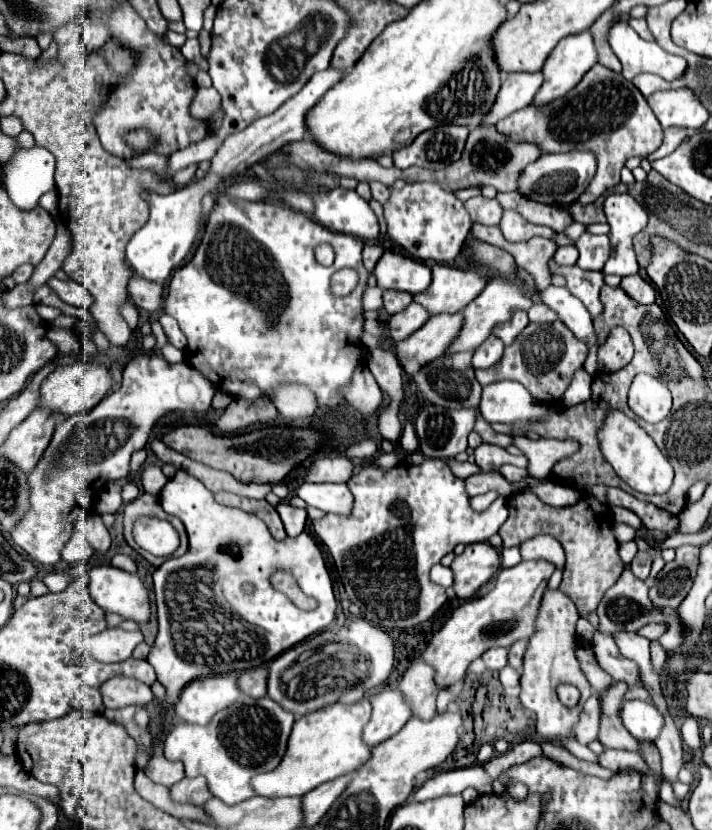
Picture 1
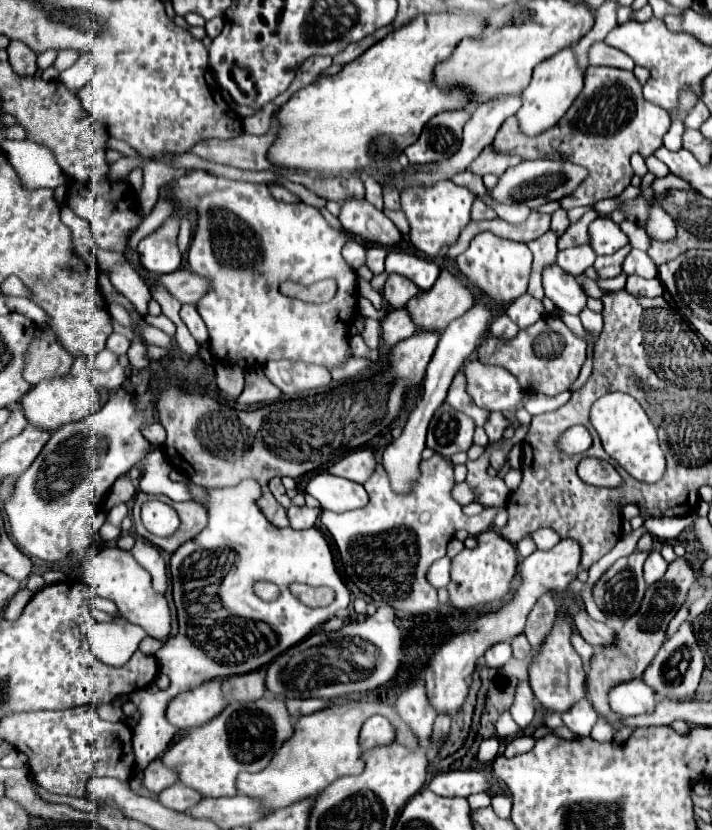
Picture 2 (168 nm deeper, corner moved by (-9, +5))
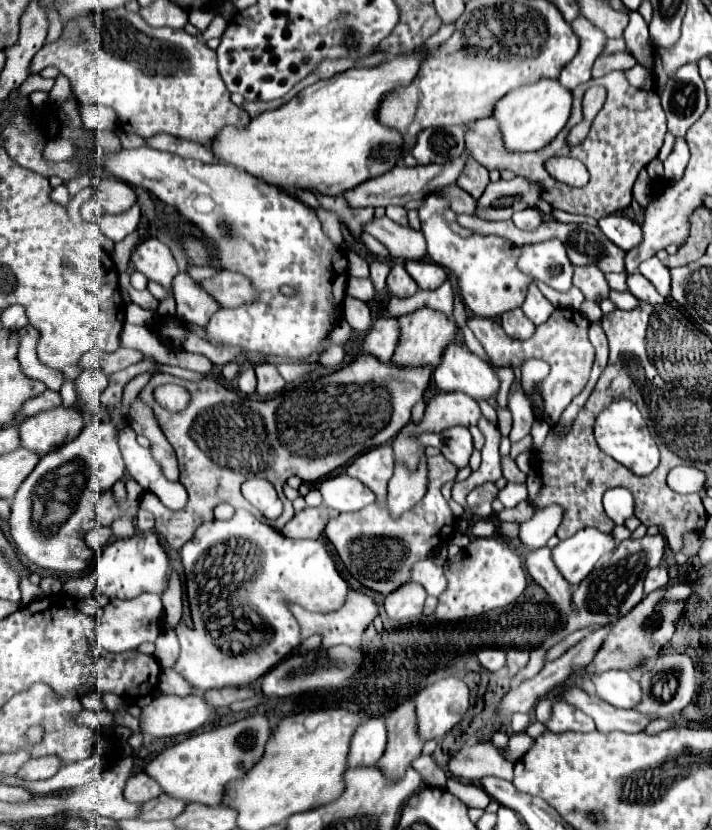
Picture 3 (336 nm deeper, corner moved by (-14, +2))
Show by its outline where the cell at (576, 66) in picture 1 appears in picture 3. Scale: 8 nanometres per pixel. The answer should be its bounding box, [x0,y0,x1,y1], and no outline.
[493,80,571,152]

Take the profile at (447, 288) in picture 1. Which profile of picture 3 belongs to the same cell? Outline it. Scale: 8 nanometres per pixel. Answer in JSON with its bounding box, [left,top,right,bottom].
[391,308,455,368]

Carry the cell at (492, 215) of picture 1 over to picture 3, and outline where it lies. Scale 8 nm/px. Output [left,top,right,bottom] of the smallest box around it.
[513,208,543,230]

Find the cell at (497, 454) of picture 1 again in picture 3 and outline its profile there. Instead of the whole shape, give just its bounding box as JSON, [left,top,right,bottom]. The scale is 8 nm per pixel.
[503,458,527,484]

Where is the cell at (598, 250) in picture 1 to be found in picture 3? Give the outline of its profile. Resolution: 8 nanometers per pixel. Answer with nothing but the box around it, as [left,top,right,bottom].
[599,214,643,250]

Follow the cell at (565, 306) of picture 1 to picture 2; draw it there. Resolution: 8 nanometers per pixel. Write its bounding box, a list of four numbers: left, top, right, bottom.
[542,265,586,315]

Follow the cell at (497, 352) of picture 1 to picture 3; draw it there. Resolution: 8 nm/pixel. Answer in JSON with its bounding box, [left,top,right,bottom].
[501,308,535,340]

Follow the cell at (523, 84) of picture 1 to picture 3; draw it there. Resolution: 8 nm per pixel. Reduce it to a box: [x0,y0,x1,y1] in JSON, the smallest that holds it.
[343,152,469,208]

